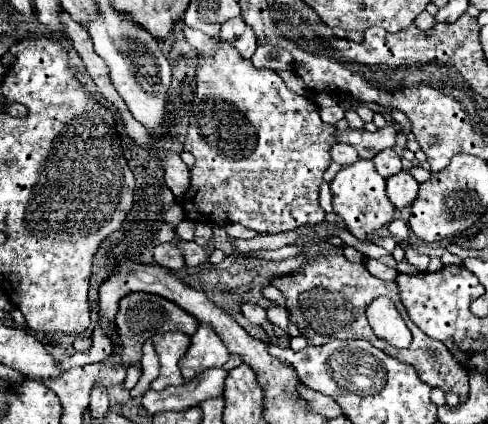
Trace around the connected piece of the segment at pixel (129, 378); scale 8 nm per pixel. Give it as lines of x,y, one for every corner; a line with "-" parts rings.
129,366
129,368
127,368
127,376
125,376
121,388
131,390
131,388
139,382
139,378
141,378
141,368
139,368
139,366

